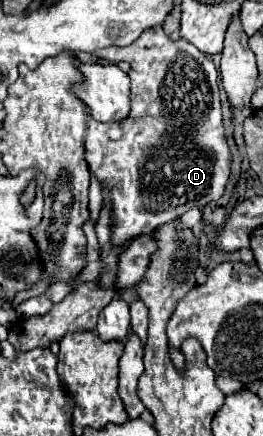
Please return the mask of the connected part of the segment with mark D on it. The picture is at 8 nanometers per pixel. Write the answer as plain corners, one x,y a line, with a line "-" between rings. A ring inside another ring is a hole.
162,26
158,28
150,28
146,32
142,32
142,36
130,44
130,46
124,46
124,48
102,48
102,50
94,50
91,52
94,56
100,58
105,62
115,63
124,60
130,64
130,82
132,82
132,98
130,98
130,114
120,120
120,122
114,122
114,124
102,124
102,122
96,122
96,120
88,120
88,130
86,130
86,140
84,140
84,156
86,156
86,162
88,162
88,168
90,172
98,178
100,186
104,186
108,190
108,200
110,200
110,220
112,220
112,244
114,246
126,246
130,244
136,236
142,236
142,234
150,234
156,226
160,224
166,224
166,222
172,222
174,218
182,216
184,212
188,212
190,208
194,206
206,206
214,200
218,200
222,194
224,194
224,188
226,188
226,182
230,178
230,164
232,164
232,154
230,154
230,148
226,144
226,136
224,136
224,124
222,124
222,110
220,110
220,92
218,92
218,80
216,80
216,68
214,64
198,50
194,48
192,44
184,42
184,40
178,40
178,42
172,42
164,32
162,32

